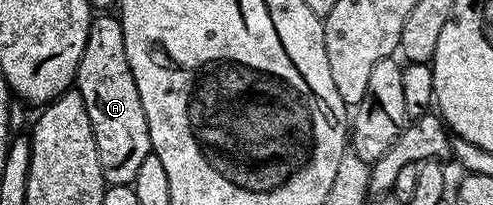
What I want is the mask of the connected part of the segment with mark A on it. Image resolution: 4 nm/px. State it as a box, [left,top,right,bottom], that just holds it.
[76,16,152,186]

